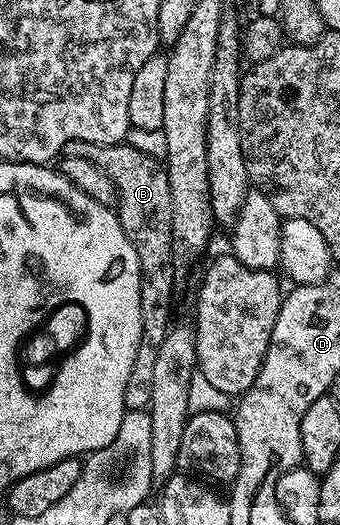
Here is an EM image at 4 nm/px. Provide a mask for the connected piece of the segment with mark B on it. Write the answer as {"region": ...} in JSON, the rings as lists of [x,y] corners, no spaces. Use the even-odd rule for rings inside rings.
{"region":[[[69,141],[65,148],[66,154],[76,155],[77,157],[85,157],[89,161],[93,161],[93,165],[97,165],[107,176],[113,181],[115,191],[119,195],[119,202],[117,204],[117,214],[119,217],[119,224],[121,229],[125,229],[125,237],[133,245],[133,249],[137,249],[137,261],[139,262],[139,275],[143,279],[141,281],[141,321],[143,322],[143,337],[141,345],[137,349],[137,361],[133,361],[133,373],[129,373],[129,381],[125,381],[125,408],[127,411],[141,411],[148,406],[150,401],[151,382],[153,381],[153,365],[154,359],[158,355],[158,349],[163,338],[167,335],[167,330],[172,324],[171,319],[171,289],[175,285],[175,267],[171,264],[173,260],[173,248],[171,246],[171,194],[169,193],[169,177],[167,176],[166,166],[160,160],[149,157],[145,153],[141,153],[141,149],[133,149],[126,141],[122,143],[107,143],[103,147],[96,143],[89,141]]]}

